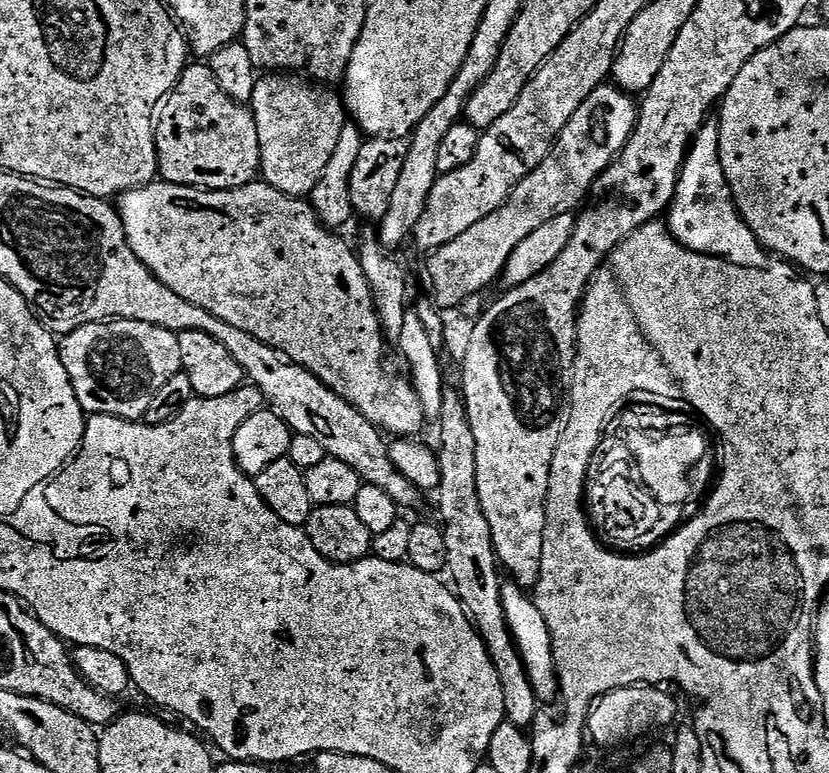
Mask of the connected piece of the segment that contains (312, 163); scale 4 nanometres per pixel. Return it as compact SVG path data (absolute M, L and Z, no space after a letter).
M264 74L257 79L250 111L258 126L263 183L287 196L311 197L334 146L338 146L338 134L346 120L341 97L332 92L299 74Z

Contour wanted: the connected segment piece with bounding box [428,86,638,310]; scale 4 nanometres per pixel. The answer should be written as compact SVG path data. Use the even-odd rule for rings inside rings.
M615 86L594 89L574 110L550 154L536 169L512 190L507 202L494 214L482 218L466 234L454 238L446 246L435 249L428 260L428 280L432 283L436 307L456 308L463 300L480 292L491 280L495 281L514 246L527 238L542 222L550 222L558 214L579 209L588 191L603 177L620 155L636 126L638 104L629 93ZM609 87L609 88L608 88ZM436 291L436 292L435 292Z

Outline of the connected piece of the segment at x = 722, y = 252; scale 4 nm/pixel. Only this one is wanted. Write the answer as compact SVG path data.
M719 119L705 120L693 136L688 154L684 157L684 165L680 168L676 193L666 209L667 216L669 233L691 252L727 258L730 263L747 268L762 268L769 263L769 253L750 230L748 223L740 219L740 211L732 199L732 187L728 185L720 161Z

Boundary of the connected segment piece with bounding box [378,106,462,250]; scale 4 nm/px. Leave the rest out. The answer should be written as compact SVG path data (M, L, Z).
M437 106L418 122L415 132L411 133L408 140L408 153L406 163L402 166L402 174L398 174L398 183L395 186L394 194L390 197L390 210L378 222L378 239L385 249L393 250L399 244L404 244L413 239L418 218L422 218L422 210L426 210L426 202L430 198L430 190L434 190L434 182L437 176L441 175L440 168L440 147L444 139L452 132L452 127L462 120L462 112L458 107L444 108Z

